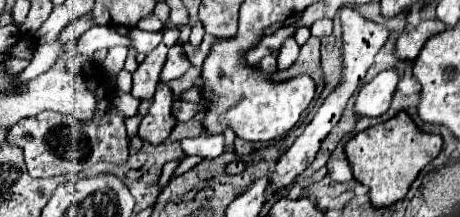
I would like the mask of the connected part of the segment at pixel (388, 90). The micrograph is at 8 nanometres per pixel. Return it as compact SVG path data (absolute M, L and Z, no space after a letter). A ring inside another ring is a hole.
M395 68L383 70L371 82L367 82L355 100L355 114L359 116L381 116L389 110L393 92L399 82L399 72Z

